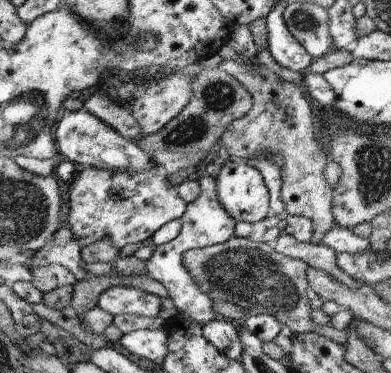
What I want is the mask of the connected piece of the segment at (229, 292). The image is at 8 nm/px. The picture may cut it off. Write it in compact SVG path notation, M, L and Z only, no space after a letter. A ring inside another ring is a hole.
M232 237L223 243L210 245L203 248L190 249L184 252L182 264L186 272L196 280L200 286L198 290L204 292L211 301L215 303L228 303L236 305L247 313L272 314L281 325L291 328L295 333L322 332L322 336L330 337L330 340L340 344L347 344L348 331L346 329L338 330L329 322L327 325L318 325L310 318L310 300L306 295L306 288L309 286L307 281L307 270L309 265L304 260L294 259L292 257L278 253L267 243L254 242L246 237Z

